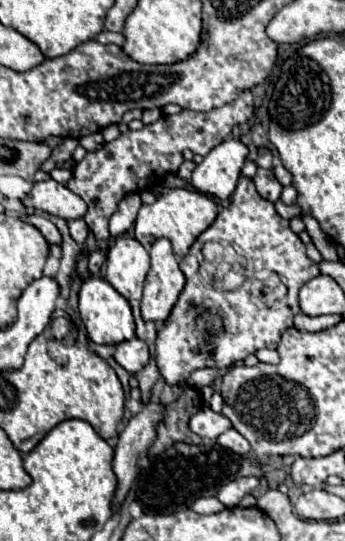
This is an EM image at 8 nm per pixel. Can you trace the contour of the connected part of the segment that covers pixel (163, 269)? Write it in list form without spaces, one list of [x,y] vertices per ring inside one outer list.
[[[160,238],[150,248],[150,272],[144,282],[144,296],[140,302],[142,318],[162,322],[170,316],[180,292],[186,286],[186,278],[178,266],[172,246],[166,238]]]

